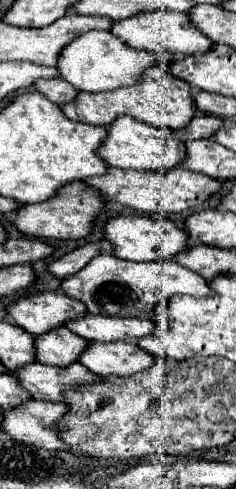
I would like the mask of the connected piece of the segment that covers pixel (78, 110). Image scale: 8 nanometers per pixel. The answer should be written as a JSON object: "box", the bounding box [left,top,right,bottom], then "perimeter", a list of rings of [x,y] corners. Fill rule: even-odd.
{"box":[63,65,195,129],"perimeter":[[[157,65],[147,69],[137,85],[121,87],[107,93],[79,93],[79,97],[63,107],[63,113],[71,121],[89,123],[97,127],[109,127],[111,121],[119,115],[135,117],[153,127],[169,127],[169,129],[185,129],[195,115],[195,99],[191,93],[191,85],[179,77],[173,77],[169,71],[159,69]]]}

